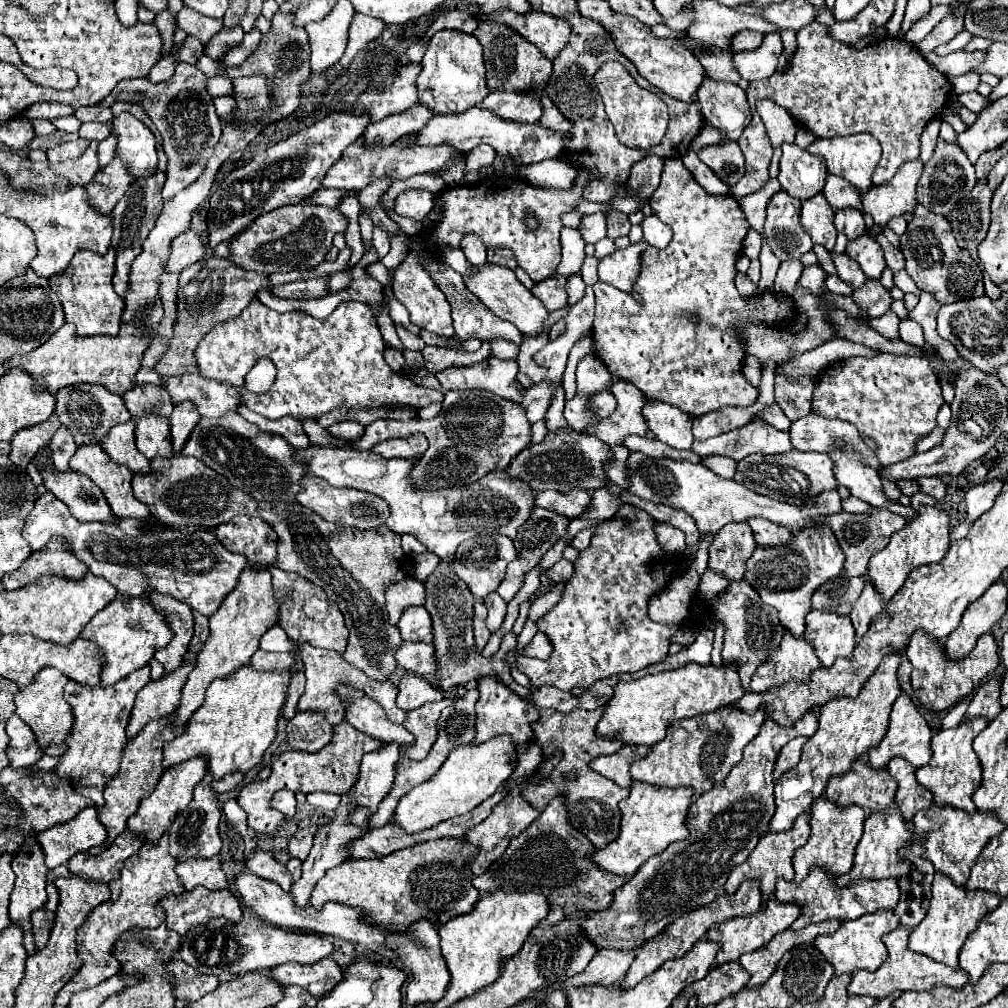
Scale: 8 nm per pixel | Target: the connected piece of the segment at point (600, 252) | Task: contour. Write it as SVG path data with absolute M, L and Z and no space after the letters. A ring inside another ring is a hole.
M606 237L604 241L598 241L598 243L596 243L596 253L594 253L594 257L596 257L596 259L602 259L602 257L610 255L614 249L616 249L614 241L610 241L610 239Z

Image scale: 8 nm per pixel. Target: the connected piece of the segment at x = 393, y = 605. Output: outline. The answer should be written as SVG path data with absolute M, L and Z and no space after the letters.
M402 581L386 589L386 609L392 625L398 623L402 611L410 605L424 605L424 585L420 581Z

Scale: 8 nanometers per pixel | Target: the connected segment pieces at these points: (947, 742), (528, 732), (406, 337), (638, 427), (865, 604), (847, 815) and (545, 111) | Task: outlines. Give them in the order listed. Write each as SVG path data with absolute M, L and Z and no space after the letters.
M974 717L970 721L962 721L952 729L942 729L932 737L932 759L924 767L916 771L916 779L920 785L934 793L934 803L938 805L954 805L968 813L974 813L976 807L972 803L972 793L982 783L982 767L972 749L972 739L988 725L986 719Z
M488 675L486 679L478 681L480 699L476 703L476 739L474 743L484 743L500 733L508 733L514 743L524 745L532 739L532 727L530 721L538 721L538 711L530 707L528 701L518 697L512 689L508 689L496 675Z
M396 325L396 331L398 331L398 337L400 337L400 341L404 343L404 347L406 347L406 349L422 351L422 349L426 347L426 343L422 341L422 337L420 337L420 335L410 333L410 331L408 331L408 329L404 329L402 325Z
M616 381L610 389L618 401L616 411L598 421L598 425L586 427L582 433L594 435L610 447L624 445L624 437L628 435L646 435L646 423L640 419L640 409L644 407L644 395L636 385L628 381Z
M866 579L866 587L862 589L862 595L858 597L858 601L854 603L854 607L850 611L850 619L852 619L852 625L854 625L858 637L862 637L868 631L872 617L878 615L884 607L886 607L886 603L884 603L882 595L878 595L878 591L874 591L874 585L870 583L870 579Z
M822 795L822 799L818 799L818 803L814 803L814 807L810 807L810 815L812 815L812 821L810 821L812 835L810 835L808 843L794 853L794 859L792 859L794 871L796 871L796 877L794 877L796 883L800 883L808 875L812 865L820 865L820 867L828 869L828 873L832 873L832 875L848 873L852 869L854 849L864 833L866 811L858 805L838 807L836 803L830 803L830 799L826 799L826 795Z
M546 95L540 97L540 103L542 103L542 119L538 123L542 123L542 127L558 133L568 133L572 129L572 123L554 107L550 99L546 99Z

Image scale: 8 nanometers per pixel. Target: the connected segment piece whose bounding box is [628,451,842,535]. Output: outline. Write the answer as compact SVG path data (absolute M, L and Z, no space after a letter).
M638 451L628 457L628 467L630 467L630 493L654 501L654 503L664 503L674 509L684 509L688 515L696 519L696 525L700 533L718 533L726 523L732 521L746 521L750 517L764 517L768 521L774 521L778 525L788 527L792 533L814 527L812 519L818 515L832 515L840 513L840 495L838 491L822 491L822 495L816 495L810 499L810 503L804 505L786 505L780 501L774 501L770 497L758 495L748 491L746 487L740 487L732 479L722 479L716 473L712 473L708 467L700 463L690 463L690 461L674 461L674 459L652 459L646 457Z

